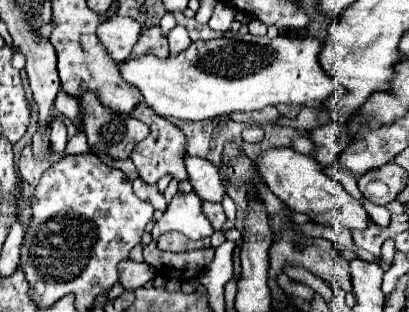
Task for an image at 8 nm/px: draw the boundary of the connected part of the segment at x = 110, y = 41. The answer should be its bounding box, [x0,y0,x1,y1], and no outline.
[96,16,142,64]

